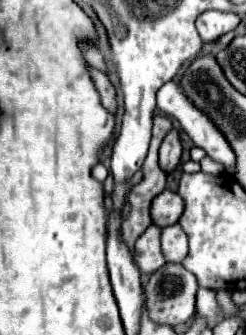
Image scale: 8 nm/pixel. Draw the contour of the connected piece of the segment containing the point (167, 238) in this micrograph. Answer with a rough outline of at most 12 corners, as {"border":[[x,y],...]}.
{"border":[[178,223],[162,229],[162,251],[172,263],[188,255],[188,235]]}

